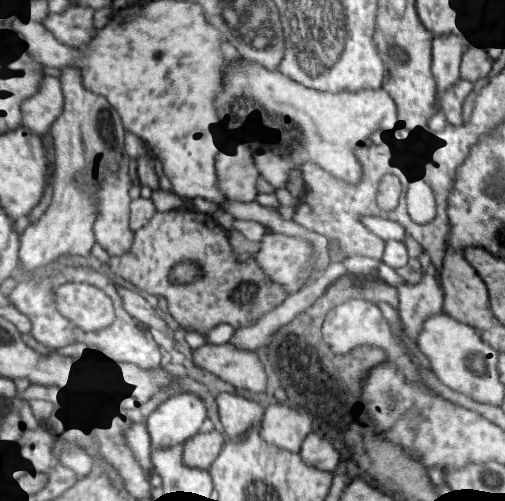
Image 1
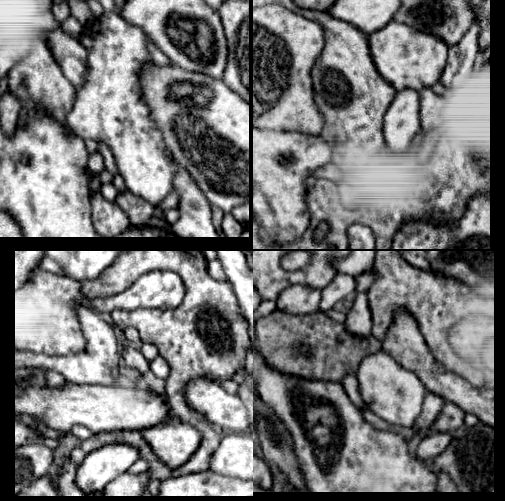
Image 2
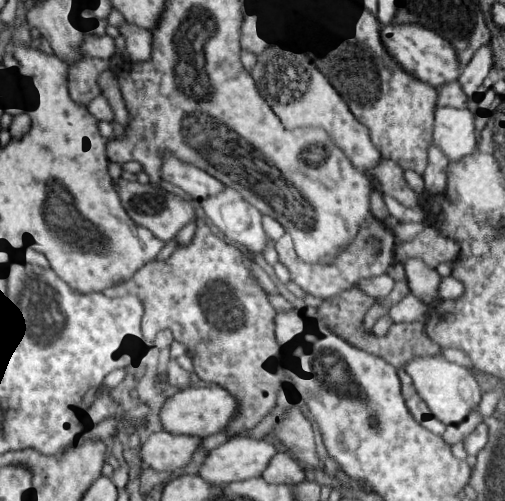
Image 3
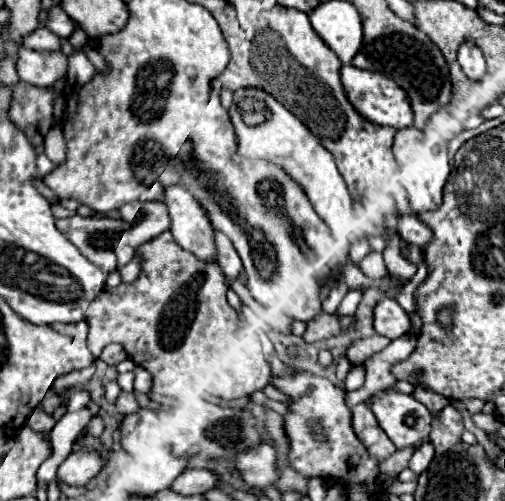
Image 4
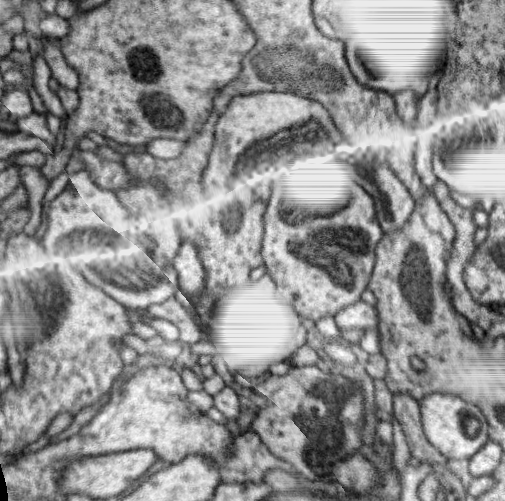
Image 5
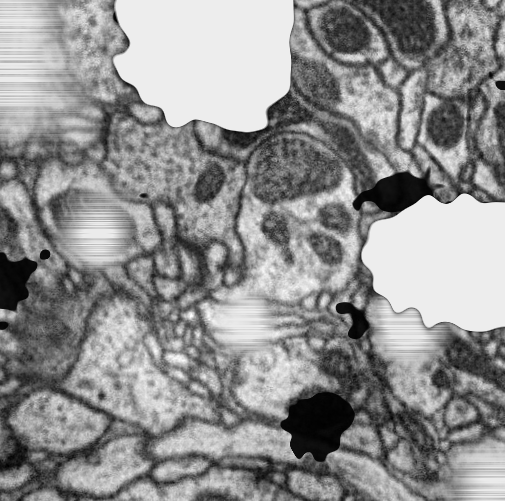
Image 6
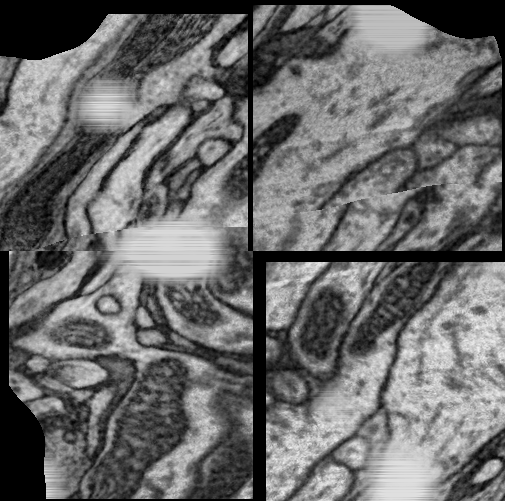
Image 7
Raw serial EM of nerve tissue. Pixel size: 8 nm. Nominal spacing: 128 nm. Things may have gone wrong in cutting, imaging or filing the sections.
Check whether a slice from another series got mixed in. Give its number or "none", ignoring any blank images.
7

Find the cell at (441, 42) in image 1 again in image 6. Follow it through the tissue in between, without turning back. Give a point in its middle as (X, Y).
(444, 131)

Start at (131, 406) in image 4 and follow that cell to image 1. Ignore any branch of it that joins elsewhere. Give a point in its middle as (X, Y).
(134, 303)

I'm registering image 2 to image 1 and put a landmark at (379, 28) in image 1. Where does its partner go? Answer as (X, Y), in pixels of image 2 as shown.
(328, 74)

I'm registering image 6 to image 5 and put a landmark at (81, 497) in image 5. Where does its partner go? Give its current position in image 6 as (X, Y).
(59, 449)

